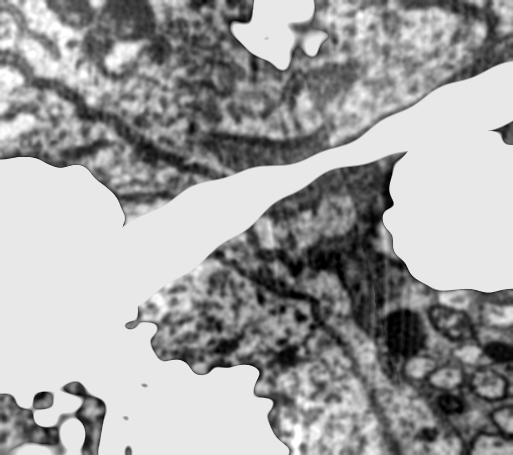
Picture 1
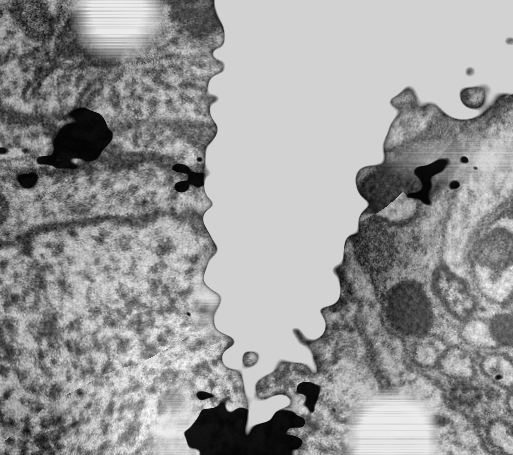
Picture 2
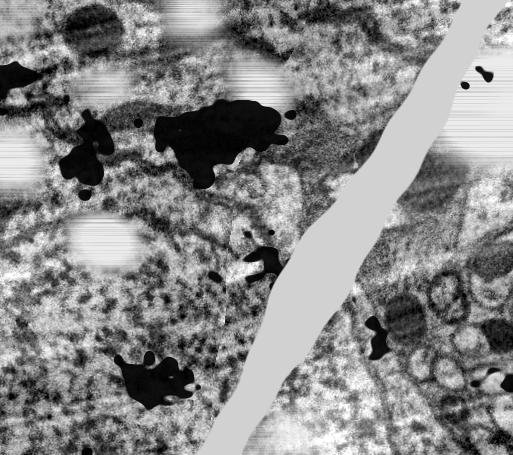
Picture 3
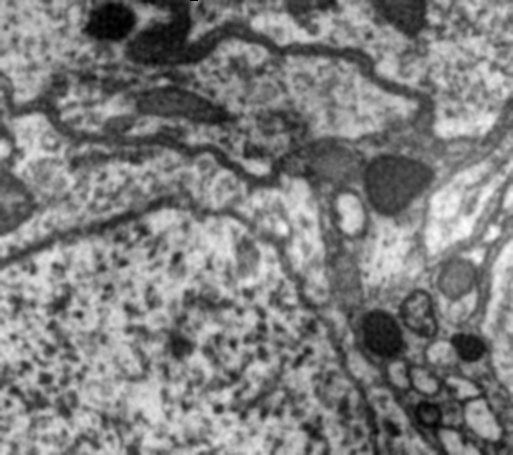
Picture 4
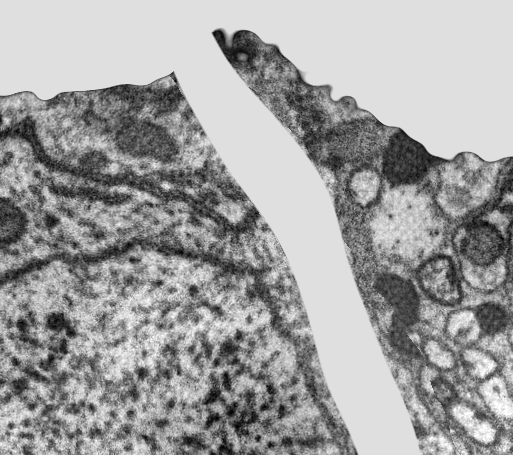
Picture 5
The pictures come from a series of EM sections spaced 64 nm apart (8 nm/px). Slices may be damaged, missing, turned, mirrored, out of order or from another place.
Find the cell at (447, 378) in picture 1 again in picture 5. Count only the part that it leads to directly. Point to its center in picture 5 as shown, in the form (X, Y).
(438, 354)

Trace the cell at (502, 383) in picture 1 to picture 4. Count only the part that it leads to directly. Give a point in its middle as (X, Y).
(463, 389)

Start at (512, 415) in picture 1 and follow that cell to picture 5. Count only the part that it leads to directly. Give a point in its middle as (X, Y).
(494, 391)

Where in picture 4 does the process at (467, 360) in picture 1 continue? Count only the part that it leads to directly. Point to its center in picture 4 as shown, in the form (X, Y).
(442, 353)

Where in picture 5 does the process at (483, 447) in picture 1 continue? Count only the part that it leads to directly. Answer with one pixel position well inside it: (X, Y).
(478, 428)

